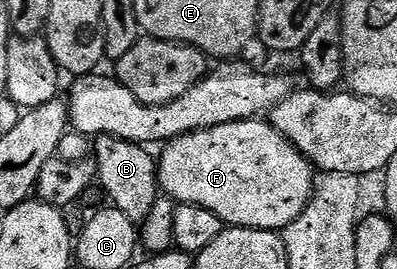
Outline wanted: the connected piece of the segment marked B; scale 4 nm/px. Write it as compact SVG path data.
M99 137L92 145L92 160L98 167L97 184L102 184L104 192L110 196L109 204L115 209L124 211L124 215L128 215L128 219L132 219L135 223L141 223L148 215L148 211L152 211L152 203L156 203L156 199L160 196L160 186L158 183L158 166L156 157L149 153L146 145L133 145L131 141L124 139L116 139L115 137Z

